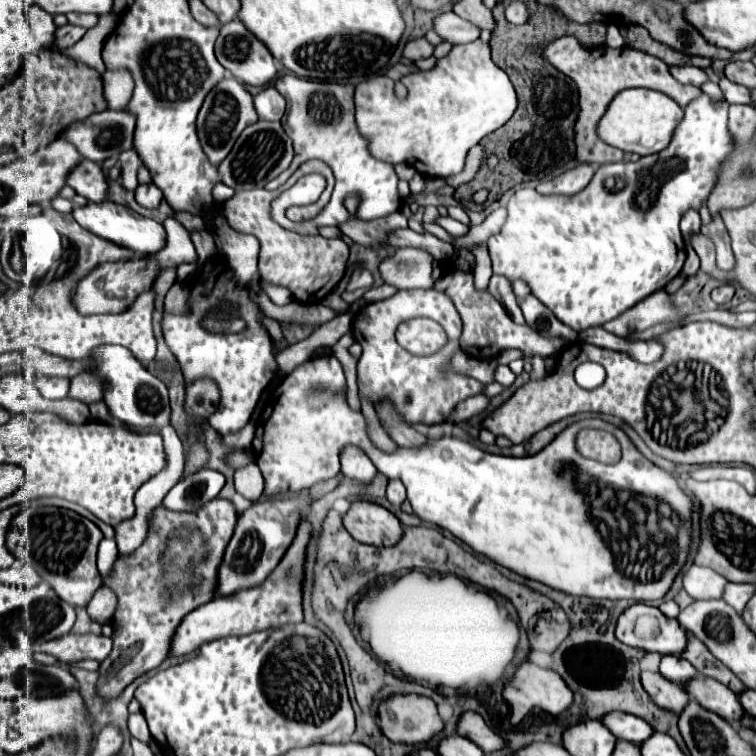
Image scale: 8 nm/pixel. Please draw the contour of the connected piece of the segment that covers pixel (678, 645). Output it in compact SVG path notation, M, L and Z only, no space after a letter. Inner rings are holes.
M634 604L622 612L616 626L616 638L626 646L634 646L634 648L638 646L638 648L644 648L646 652L658 652L662 656L666 654L680 656L688 646L688 632L678 624L678 620L668 618L658 608L652 608L646 604Z

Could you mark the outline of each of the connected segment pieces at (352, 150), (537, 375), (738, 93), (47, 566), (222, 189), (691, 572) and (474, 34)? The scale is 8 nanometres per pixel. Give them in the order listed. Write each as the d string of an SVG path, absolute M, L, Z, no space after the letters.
M288 74L276 80L276 90L286 98L286 104L288 104L284 128L294 142L294 160L278 178L266 184L266 190L276 190L280 184L284 184L292 176L292 172L302 162L312 158L326 162L336 176L336 188L332 192L330 204L324 208L324 212L318 214L316 220L302 222L302 224L284 222L282 228L298 232L302 236L318 236L318 228L322 226L340 226L348 222L350 214L344 208L344 196L348 192L360 194L362 202L358 206L356 218L364 222L384 218L402 206L402 198L396 188L398 176L394 172L394 166L376 160L368 152L368 140L358 132L358 126L354 120L354 86L352 84L320 84L320 82L302 80L294 74Z
M532 356L532 380L544 380L546 378L546 368L544 368L544 358L542 356Z
M722 78L720 80L720 88L724 92L724 98L730 102L730 104L752 104L754 98L752 98L752 92L740 84L734 84L730 82L728 78Z
M26 508L14 520L6 536L10 554L32 564L40 572L41 582L47 582L54 592L72 606L86 606L94 592L102 586L102 576L96 568L96 552L102 540L100 528L88 518L64 508Z
M218 182L218 186L214 186L214 190L212 190L212 196L214 196L214 200L216 200L216 202L226 202L228 198L232 198L232 196L234 196L234 190L232 190L232 188L228 188L226 184Z
M690 564L682 576L682 586L694 600L720 598L726 582L724 576L698 564Z
M444 12L434 20L434 30L450 44L466 44L480 38L480 28L454 12Z

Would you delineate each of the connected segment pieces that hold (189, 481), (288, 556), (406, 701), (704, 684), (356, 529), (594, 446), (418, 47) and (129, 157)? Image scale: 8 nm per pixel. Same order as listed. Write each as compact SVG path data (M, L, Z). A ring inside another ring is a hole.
M200 470L182 482L178 482L162 500L162 504L170 510L182 512L182 510L196 510L208 500L216 498L222 486L226 484L224 474L214 472L214 470Z
M304 516L298 524L296 538L278 562L278 566L270 572L270 576L254 588L238 590L230 596L218 596L212 602L198 606L192 610L176 630L176 636L172 640L172 656L190 654L200 644L206 644L210 640L218 640L224 636L242 636L252 634L256 630L268 630L268 628L280 628L284 624L298 624L304 620L302 610L302 584L304 584L304 564L306 564L306 550L312 536L312 524Z
M408 694L392 696L380 704L380 728L392 742L422 744L444 730L432 698Z
M702 674L696 676L694 680L690 680L688 684L684 684L684 688L706 708L716 712L720 718L724 718L726 722L736 722L740 720L746 712L740 706L740 696L732 690L728 690L728 686L716 682L714 678L704 678Z
M354 502L344 516L344 526L352 538L370 546L394 546L404 532L392 512L370 502Z
M582 430L576 438L578 452L586 458L612 464L620 458L620 444L610 432L604 430Z
M418 38L418 40L410 40L404 48L404 56L410 58L412 62L422 60L422 58L430 58L434 54L434 44L430 44L426 38Z
M126 150L120 154L122 164L122 186L128 190L134 190L138 186L138 168L142 166L140 156L134 150Z

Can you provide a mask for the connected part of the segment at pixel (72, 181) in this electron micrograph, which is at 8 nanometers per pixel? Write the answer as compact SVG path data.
M82 160L68 176L68 186L76 190L76 194L84 196L90 202L108 200L108 182L100 168L100 164Z

